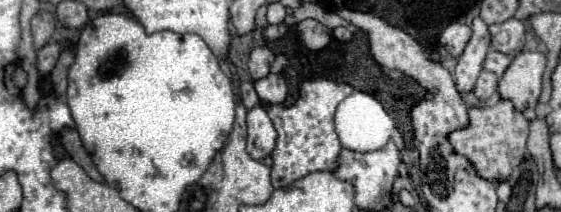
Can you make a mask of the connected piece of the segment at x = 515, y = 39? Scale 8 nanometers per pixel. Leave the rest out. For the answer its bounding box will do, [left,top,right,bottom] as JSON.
[488,18,524,54]

